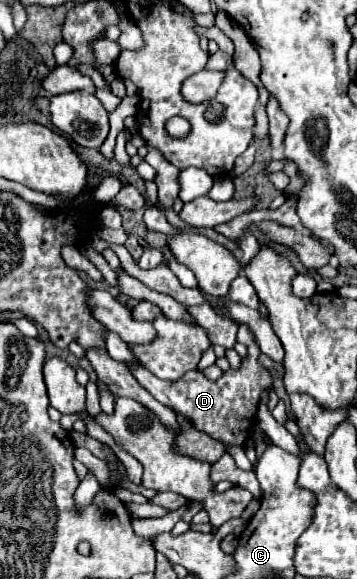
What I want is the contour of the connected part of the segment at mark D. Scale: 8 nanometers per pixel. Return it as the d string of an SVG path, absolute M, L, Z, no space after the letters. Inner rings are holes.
M240 325L238 341L248 347L248 359L242 361L242 367L238 371L228 369L218 381L208 381L200 371L188 371L178 381L162 381L144 367L132 367L132 373L138 383L152 393L154 399L170 407L174 413L184 415L194 429L220 441L226 451L230 447L246 447L246 441L250 439L252 429L256 427L254 415L258 411L260 393L262 389L272 385L272 377L256 363L260 351L254 343L254 335L250 335L250 329L246 325Z

